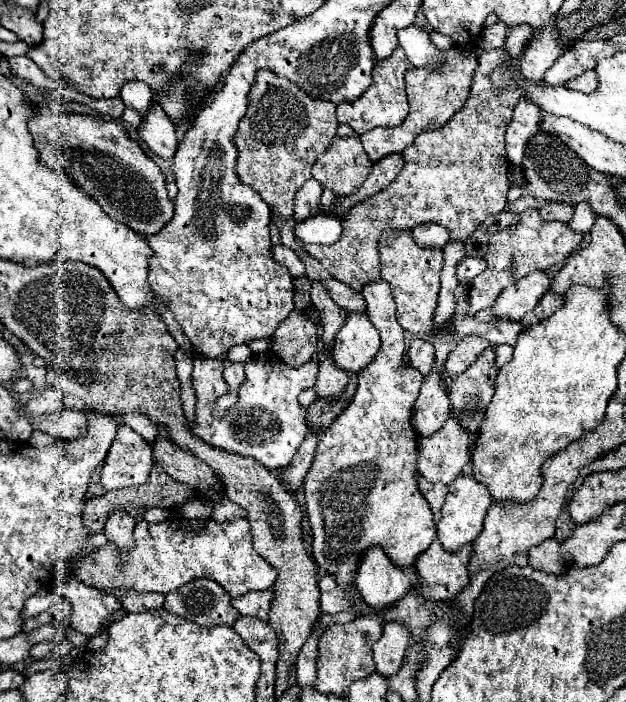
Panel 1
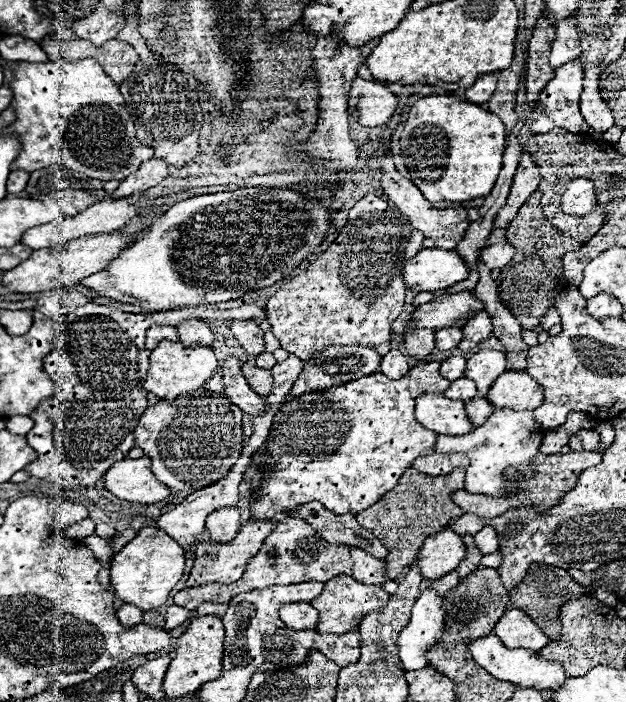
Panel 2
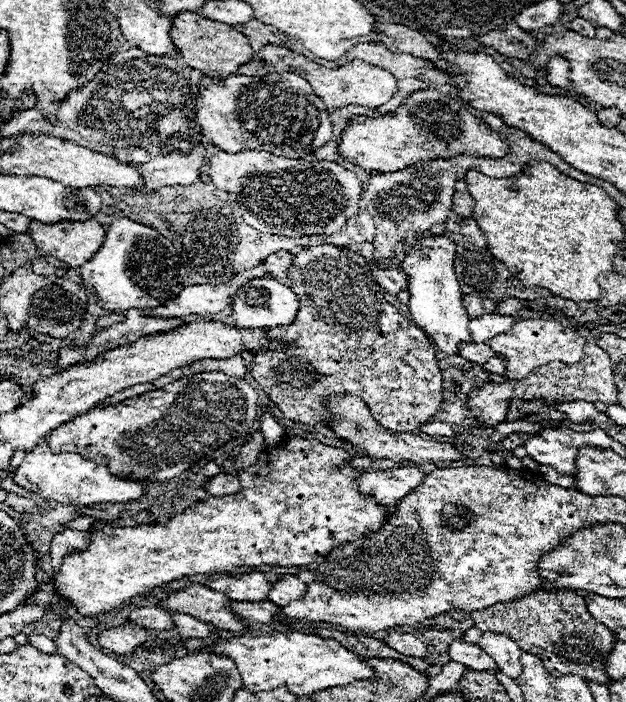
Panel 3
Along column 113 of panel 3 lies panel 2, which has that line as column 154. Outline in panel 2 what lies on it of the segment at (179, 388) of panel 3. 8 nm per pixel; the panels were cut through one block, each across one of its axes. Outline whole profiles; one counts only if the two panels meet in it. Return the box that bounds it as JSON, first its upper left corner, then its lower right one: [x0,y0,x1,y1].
[136,388,244,492]

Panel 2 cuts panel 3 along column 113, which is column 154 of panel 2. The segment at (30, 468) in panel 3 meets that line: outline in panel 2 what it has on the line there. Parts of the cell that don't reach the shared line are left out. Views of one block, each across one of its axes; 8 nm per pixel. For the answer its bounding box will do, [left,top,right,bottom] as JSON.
[104,456,170,504]

